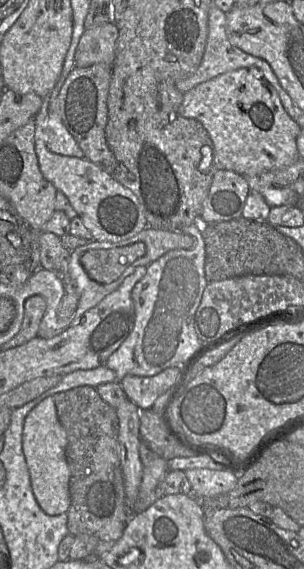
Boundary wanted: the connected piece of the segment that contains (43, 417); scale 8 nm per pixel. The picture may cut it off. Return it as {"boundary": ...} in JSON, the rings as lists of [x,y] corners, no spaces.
{"boundary":[[[47,397],[27,414],[22,444],[34,496],[41,509],[50,516],[67,513],[71,504],[67,443],[67,433],[58,419],[53,397]]]}

